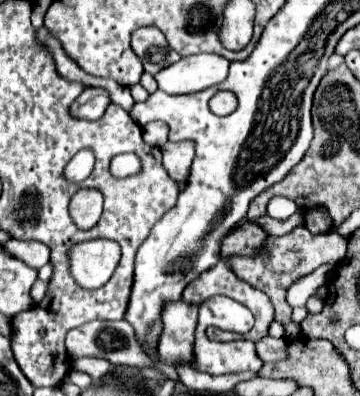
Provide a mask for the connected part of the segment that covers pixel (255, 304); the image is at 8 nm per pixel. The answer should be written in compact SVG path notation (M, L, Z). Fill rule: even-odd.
M220 259L212 269L204 271L200 277L196 277L196 281L192 281L192 283L184 289L182 301L190 303L190 305L200 305L200 303L204 303L206 299L210 299L210 297L214 297L214 295L224 295L224 297L230 297L230 299L234 299L234 301L246 305L246 307L252 311L256 323L254 323L254 327L252 327L248 333L244 333L244 335L240 335L240 333L230 333L230 331L222 331L222 329L208 329L208 339L212 339L212 341L236 341L236 339L258 341L260 337L264 337L264 335L268 333L268 325L270 325L272 319L274 319L274 309L272 309L272 303L270 303L268 295L264 295L264 293L258 291L256 287L248 285L246 281L238 279L238 277L234 275L234 271L228 267L228 263L222 261L222 259Z

